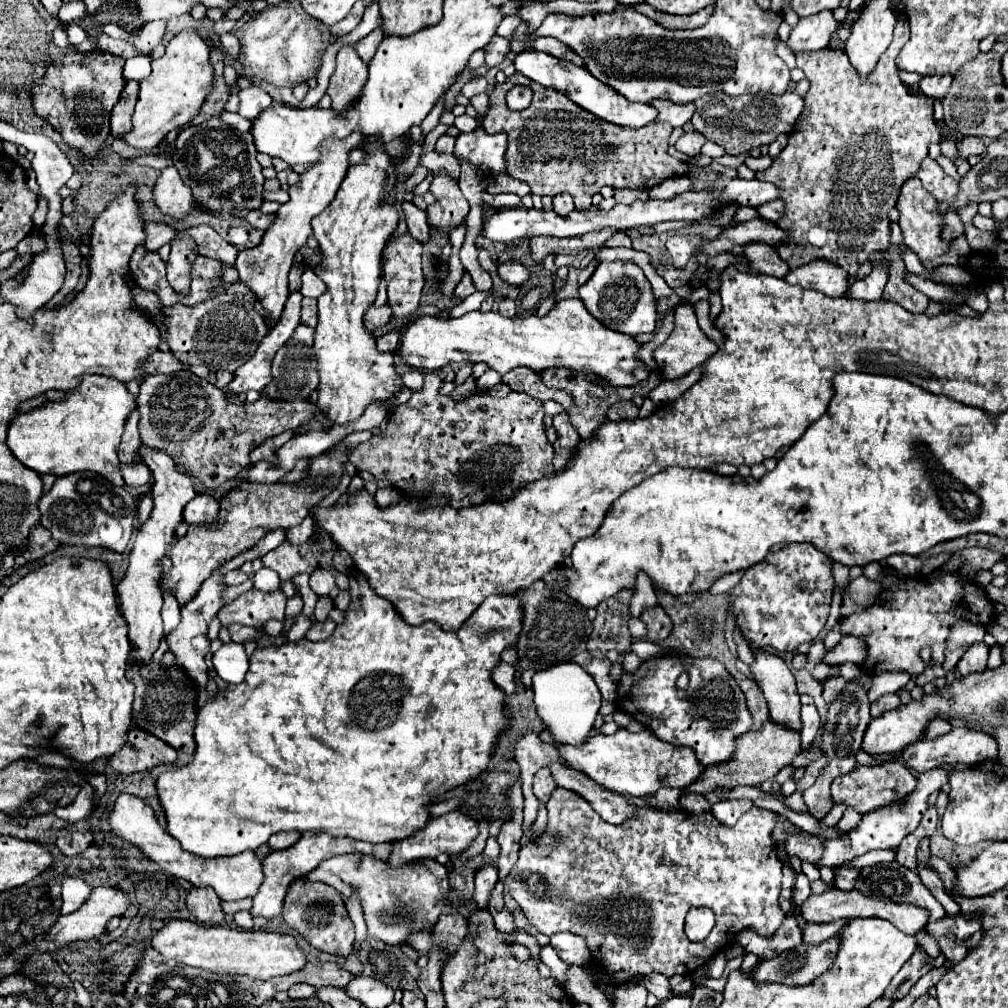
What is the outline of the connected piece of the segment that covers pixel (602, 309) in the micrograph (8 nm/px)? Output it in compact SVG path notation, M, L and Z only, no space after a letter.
M600 262L592 278L580 286L580 300L586 310L606 328L622 334L642 334L654 332L656 328L656 304L642 268L632 262Z

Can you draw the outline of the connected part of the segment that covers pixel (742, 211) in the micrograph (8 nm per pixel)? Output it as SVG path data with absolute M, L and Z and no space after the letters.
M739 207L733 217L736 223L742 223L753 218L760 218L754 207Z

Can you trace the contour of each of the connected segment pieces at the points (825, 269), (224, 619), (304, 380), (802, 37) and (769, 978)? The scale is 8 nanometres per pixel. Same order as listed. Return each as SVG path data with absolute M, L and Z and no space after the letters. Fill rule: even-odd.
M812 260L806 266L790 270L790 274L784 278L788 284L796 284L808 290L822 292L826 296L844 296L848 288L848 276L838 268L836 264L830 264L826 260Z
M250 590L236 598L230 606L224 606L218 612L222 626L230 626L234 622L246 626L264 626L268 620L284 620L286 596L282 590L276 592L260 592Z
M302 342L284 344L272 360L272 382L262 390L270 400L310 398L318 388L318 370L312 346Z
M830 10L818 12L808 18L800 18L798 26L792 28L788 46L794 54L798 52L810 52L810 50L822 50L828 46L832 34L838 30L838 20Z
M834 938L818 946L802 944L800 948L784 952L774 960L762 960L752 970L752 976L754 980L758 980L758 984L778 982L786 986L806 986L830 968L836 952L838 940Z

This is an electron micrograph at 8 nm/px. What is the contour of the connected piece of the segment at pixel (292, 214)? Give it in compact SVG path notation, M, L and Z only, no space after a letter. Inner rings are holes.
M354 132L354 136L346 136L346 140L326 140L326 144L322 144L322 160L314 162L312 168L308 168L306 172L300 174L300 182L290 186L290 190L288 190L290 200L286 204L282 204L274 224L266 230L262 242L256 248L240 252L236 258L236 270L240 274L240 280L260 298L260 304L270 312L270 316L272 316L272 320L268 322L270 326L274 326L278 322L284 302L290 294L288 292L288 272L292 268L292 262L294 262L298 250L306 244L308 236L312 234L310 220L314 216L318 216L334 200L338 186L344 180L346 170L350 166L348 154L354 148L358 148L362 138L364 136L358 136L358 132Z

